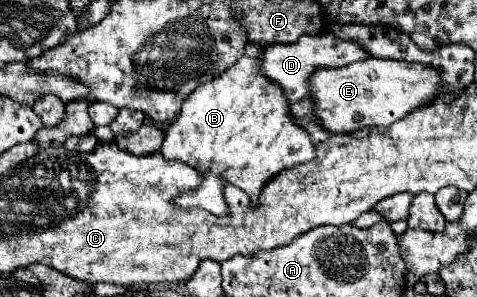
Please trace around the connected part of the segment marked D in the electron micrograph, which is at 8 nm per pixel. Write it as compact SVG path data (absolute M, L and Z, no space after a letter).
M322 30L322 32L312 34L312 36L300 36L292 44L268 46L266 52L262 54L262 60L264 60L262 74L268 76L270 80L274 80L276 84L280 84L286 90L286 98L290 102L298 102L298 100L310 96L308 80L312 78L312 72L326 68L326 66L328 68L348 66L352 62L360 62L366 58L368 58L368 52L364 52L364 48L360 48L360 44L356 44L354 40L340 40L334 32Z

